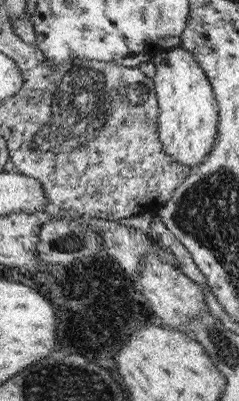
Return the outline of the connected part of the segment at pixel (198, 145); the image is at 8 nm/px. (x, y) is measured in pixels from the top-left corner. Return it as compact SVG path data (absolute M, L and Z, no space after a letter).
M180 46L163 51L154 56L153 65L156 68L154 79L159 100L157 123L160 125L161 145L173 157L173 161L177 161L180 165L185 165L193 171L212 153L219 137L219 101L212 90L212 83L208 79L205 69L201 67L201 63L197 63L196 56L191 51L185 51Z

